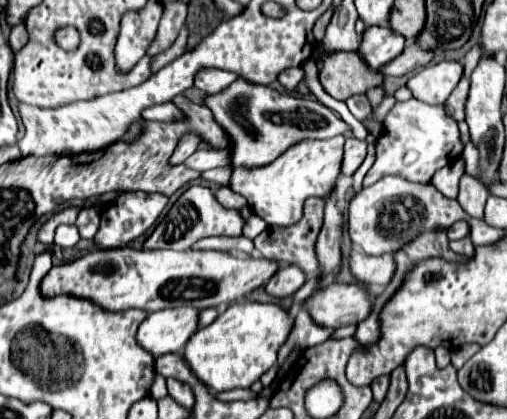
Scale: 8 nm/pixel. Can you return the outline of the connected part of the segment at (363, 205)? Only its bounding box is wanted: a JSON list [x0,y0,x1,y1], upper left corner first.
[349,176,471,256]

